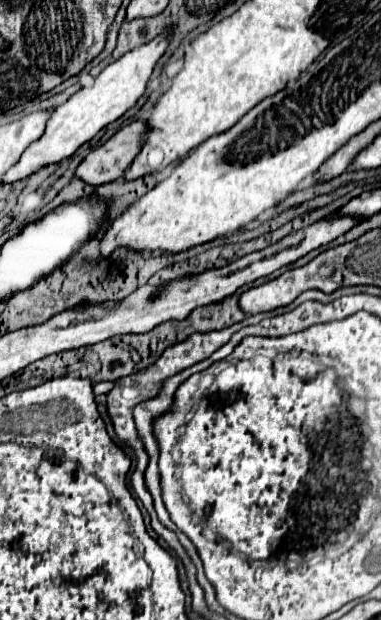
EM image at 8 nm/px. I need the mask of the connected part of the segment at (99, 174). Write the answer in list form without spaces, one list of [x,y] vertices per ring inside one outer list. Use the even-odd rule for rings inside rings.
[[[133,121],[121,127],[107,143],[93,149],[81,161],[81,165],[75,169],[75,177],[93,187],[117,181],[139,153],[143,137],[145,121]]]

